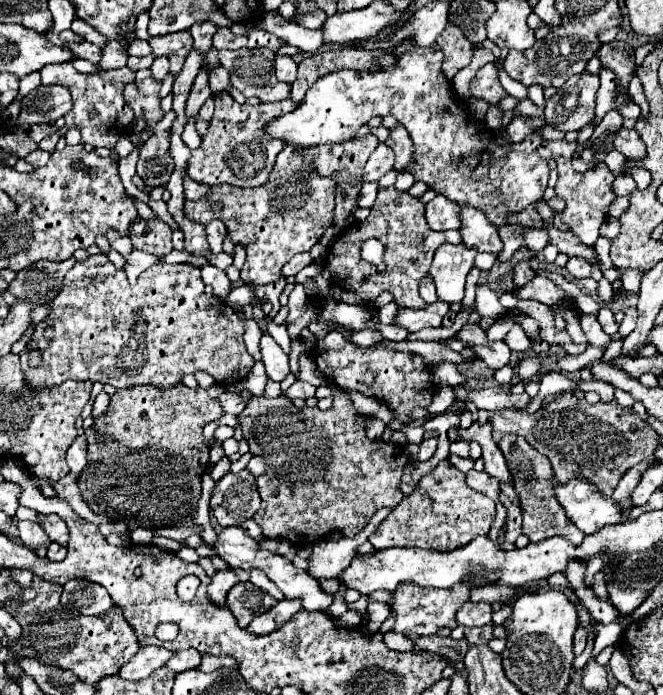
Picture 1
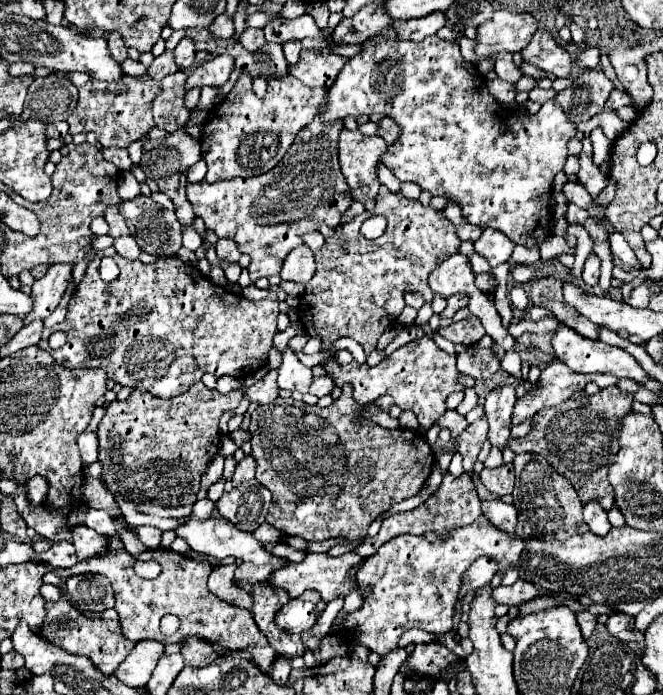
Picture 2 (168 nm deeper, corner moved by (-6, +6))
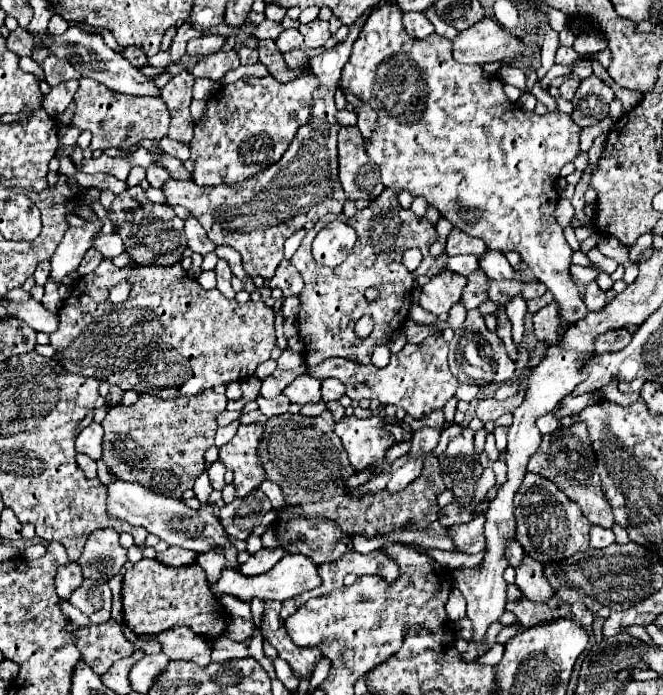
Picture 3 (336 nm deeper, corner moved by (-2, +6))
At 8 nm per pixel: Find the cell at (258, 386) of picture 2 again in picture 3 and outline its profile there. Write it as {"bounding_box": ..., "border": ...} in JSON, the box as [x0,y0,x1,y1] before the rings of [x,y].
{"bounding_box":[261,365,309,399],"border":[[[299,365],[297,369],[289,369],[289,371],[279,371],[275,369],[267,379],[263,379],[263,387],[261,387],[261,395],[265,399],[275,399],[277,395],[283,393],[283,389],[295,381],[295,377],[301,375],[309,375],[309,367],[307,365]]]}

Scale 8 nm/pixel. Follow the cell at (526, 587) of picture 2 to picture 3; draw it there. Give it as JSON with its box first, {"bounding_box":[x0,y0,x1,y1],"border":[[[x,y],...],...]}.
{"bounding_box":[507,585,553,629],"border":[[[517,585],[507,587],[507,611],[515,613],[519,623],[529,629],[535,625],[543,625],[547,621],[553,621],[553,611],[547,603],[533,603],[523,597],[523,593],[517,589]]]}

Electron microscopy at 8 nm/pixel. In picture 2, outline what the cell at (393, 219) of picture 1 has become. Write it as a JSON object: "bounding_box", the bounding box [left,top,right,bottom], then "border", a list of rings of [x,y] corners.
{"bounding_box":[299,189,461,353],"border":[[[381,189],[375,201],[373,215],[383,215],[387,219],[387,229],[379,239],[365,239],[361,231],[347,231],[347,225],[339,225],[335,237],[327,239],[325,247],[315,253],[317,271],[311,277],[311,281],[305,285],[305,295],[301,295],[299,303],[299,319],[303,323],[303,329],[307,335],[319,335],[323,339],[323,349],[329,349],[331,343],[339,337],[351,337],[355,339],[365,353],[371,353],[377,345],[377,339],[381,333],[397,323],[399,313],[405,307],[403,293],[405,291],[417,291],[425,297],[427,303],[431,303],[433,293],[427,285],[429,273],[451,253],[455,253],[461,245],[455,227],[451,221],[443,217],[441,211],[433,209],[431,205],[421,205],[419,201],[405,199],[401,193],[391,193],[387,189]]]}

